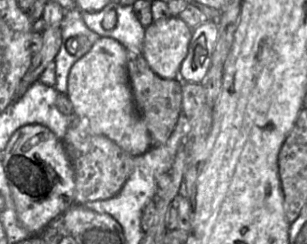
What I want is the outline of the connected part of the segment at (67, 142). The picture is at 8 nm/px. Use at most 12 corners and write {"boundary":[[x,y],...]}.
{"boundary":[[74,117],[63,139],[74,202],[116,196],[134,156],[86,119]]}

